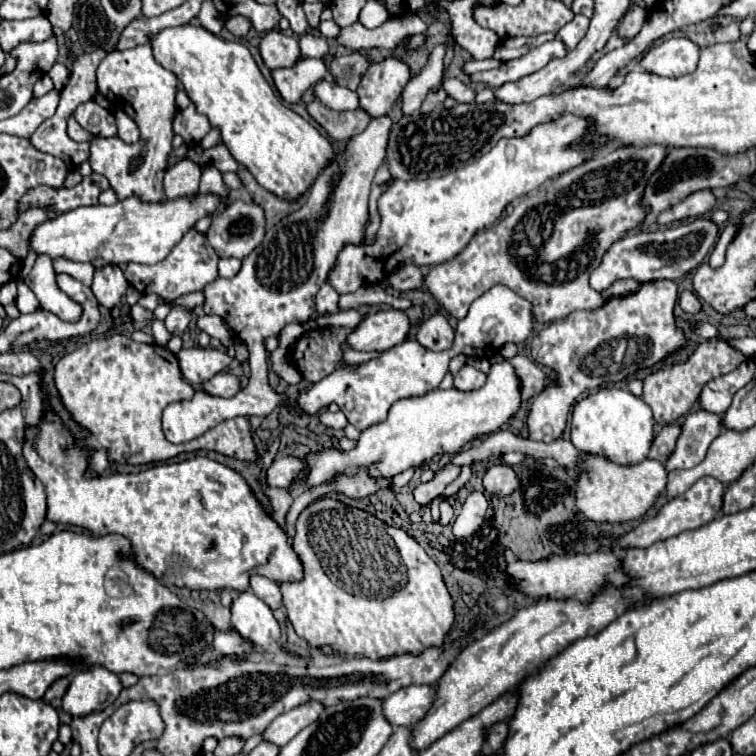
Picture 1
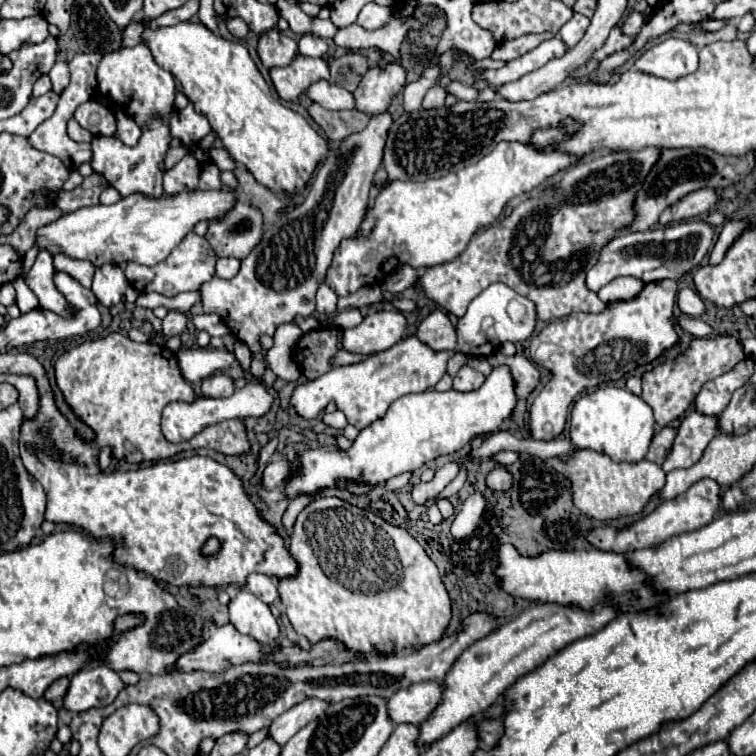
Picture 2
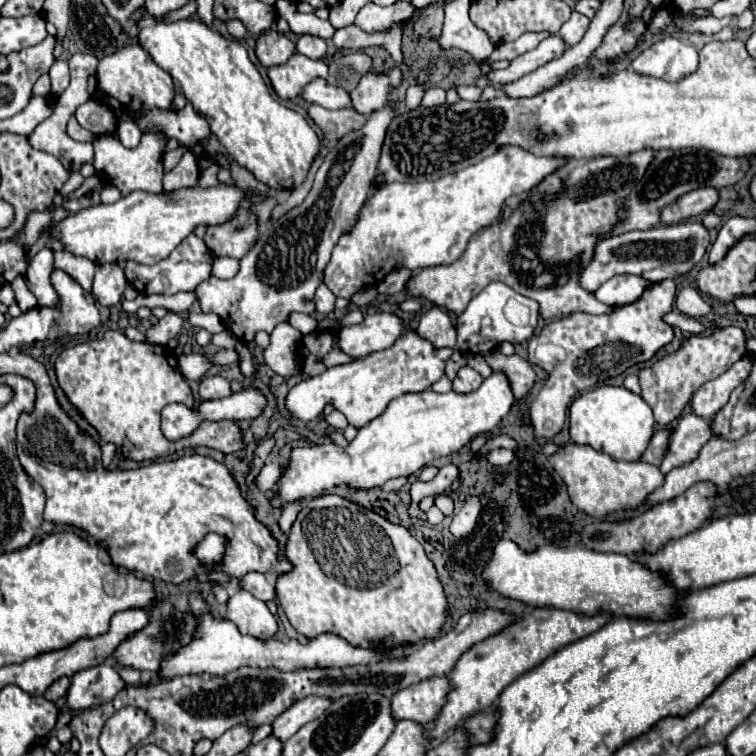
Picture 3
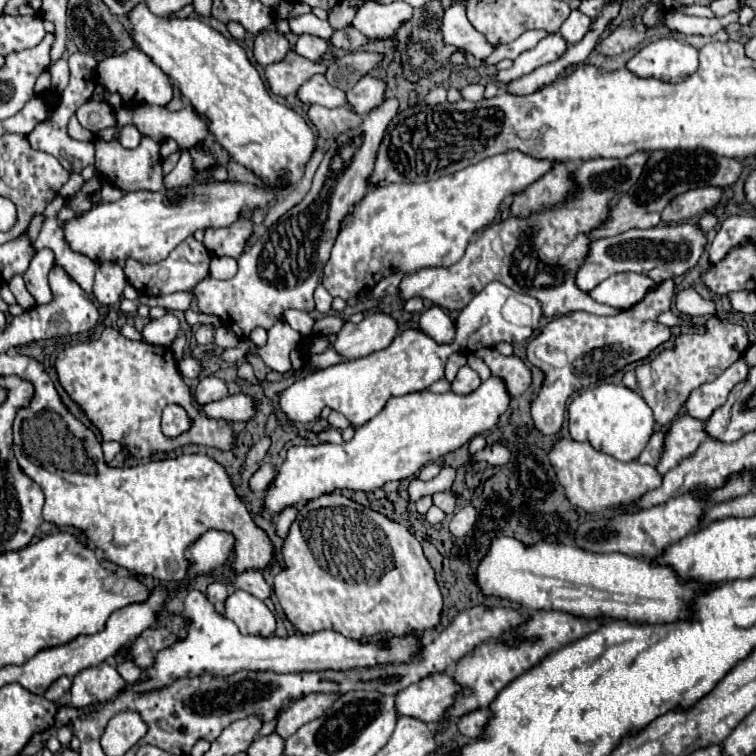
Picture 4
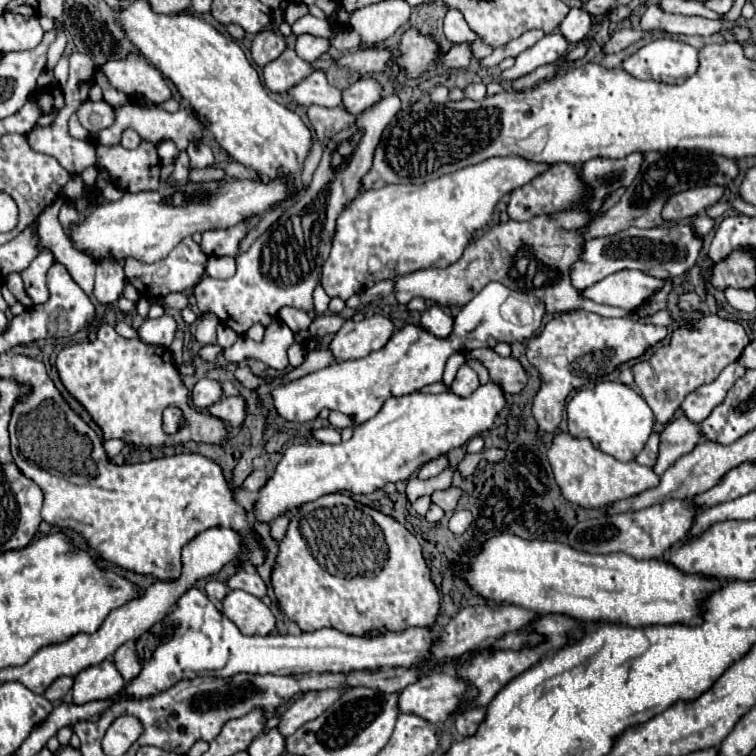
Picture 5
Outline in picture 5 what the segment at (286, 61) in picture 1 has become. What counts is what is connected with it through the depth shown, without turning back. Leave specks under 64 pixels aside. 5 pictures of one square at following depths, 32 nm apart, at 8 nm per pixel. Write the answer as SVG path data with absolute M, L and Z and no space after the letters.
M262 30L254 36L250 54L258 66L266 66L268 62L276 60L284 48L286 48L286 40L282 34L276 34L274 30Z

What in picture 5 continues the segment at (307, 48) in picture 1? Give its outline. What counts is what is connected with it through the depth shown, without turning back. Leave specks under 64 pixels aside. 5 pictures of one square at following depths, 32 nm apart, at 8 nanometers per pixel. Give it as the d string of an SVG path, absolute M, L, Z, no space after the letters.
M300 34L296 38L296 54L306 62L318 60L328 48L330 48L328 38L318 38L318 36L312 36L312 34Z

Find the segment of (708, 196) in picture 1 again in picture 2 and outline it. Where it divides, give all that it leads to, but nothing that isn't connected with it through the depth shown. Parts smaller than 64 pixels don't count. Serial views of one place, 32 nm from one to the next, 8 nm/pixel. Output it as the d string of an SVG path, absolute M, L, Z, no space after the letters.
M712 188L694 190L694 192L686 194L684 198L680 198L674 206L668 206L668 210L664 210L660 214L660 224L666 226L670 222L680 222L680 220L694 218L698 214L706 214L714 208L716 202L718 202L718 196Z

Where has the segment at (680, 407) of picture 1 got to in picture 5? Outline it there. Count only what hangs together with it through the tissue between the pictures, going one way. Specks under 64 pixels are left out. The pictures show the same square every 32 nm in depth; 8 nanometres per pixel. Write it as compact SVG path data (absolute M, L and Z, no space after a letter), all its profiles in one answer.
M704 314L698 320L682 320L678 328L670 332L670 342L658 348L650 360L634 364L632 374L636 388L652 408L658 422L672 420L680 402L698 386L714 382L720 370L738 360L744 346L750 342L742 324L720 318L716 314Z

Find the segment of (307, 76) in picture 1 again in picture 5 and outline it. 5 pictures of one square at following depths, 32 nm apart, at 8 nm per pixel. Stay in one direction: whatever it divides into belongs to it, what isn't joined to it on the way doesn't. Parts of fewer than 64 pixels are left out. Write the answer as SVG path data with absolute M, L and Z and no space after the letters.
M288 38L286 42L288 42L286 50L276 60L268 62L262 70L266 88L278 94L284 94L288 86L294 86L296 82L300 82L300 78L312 74L312 66L302 58L298 58L298 54L294 52L294 38Z

